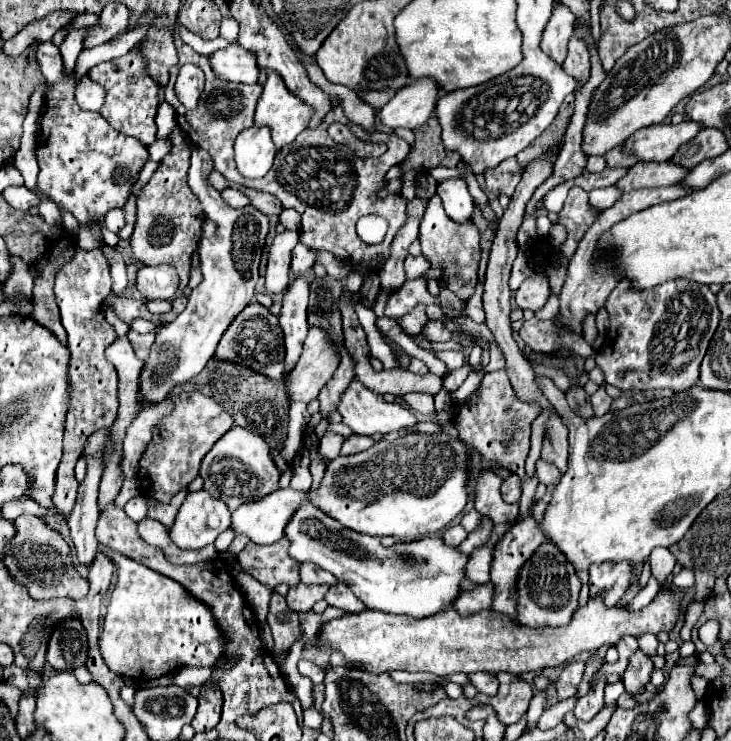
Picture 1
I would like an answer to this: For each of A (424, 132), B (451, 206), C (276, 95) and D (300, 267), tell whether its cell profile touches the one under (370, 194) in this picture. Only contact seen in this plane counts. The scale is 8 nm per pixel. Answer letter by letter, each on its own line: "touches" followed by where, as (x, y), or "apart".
A: touches (406, 155)
B: apart
C: touches (293, 140)
D: touches (307, 245)

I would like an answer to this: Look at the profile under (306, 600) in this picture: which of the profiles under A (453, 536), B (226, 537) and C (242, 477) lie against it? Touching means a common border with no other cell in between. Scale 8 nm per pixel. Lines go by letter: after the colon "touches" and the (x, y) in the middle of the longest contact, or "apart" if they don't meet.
A: apart
B: apart
C: apart

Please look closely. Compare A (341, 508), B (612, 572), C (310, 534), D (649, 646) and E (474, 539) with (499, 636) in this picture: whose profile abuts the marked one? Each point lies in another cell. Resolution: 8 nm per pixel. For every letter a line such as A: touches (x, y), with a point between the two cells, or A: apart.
A: apart
B: touches (602, 601)
C: touches (406, 614)
D: touches (647, 633)
E: apart

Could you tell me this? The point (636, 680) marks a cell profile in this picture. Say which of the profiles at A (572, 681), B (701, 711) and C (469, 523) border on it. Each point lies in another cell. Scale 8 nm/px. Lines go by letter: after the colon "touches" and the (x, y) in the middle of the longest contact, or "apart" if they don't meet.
A: apart
B: apart
C: apart

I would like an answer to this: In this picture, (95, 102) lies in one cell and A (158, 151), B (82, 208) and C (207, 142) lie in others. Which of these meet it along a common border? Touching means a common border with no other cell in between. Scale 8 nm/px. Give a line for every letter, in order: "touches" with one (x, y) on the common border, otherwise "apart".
A: apart
B: touches (79, 104)
C: apart

